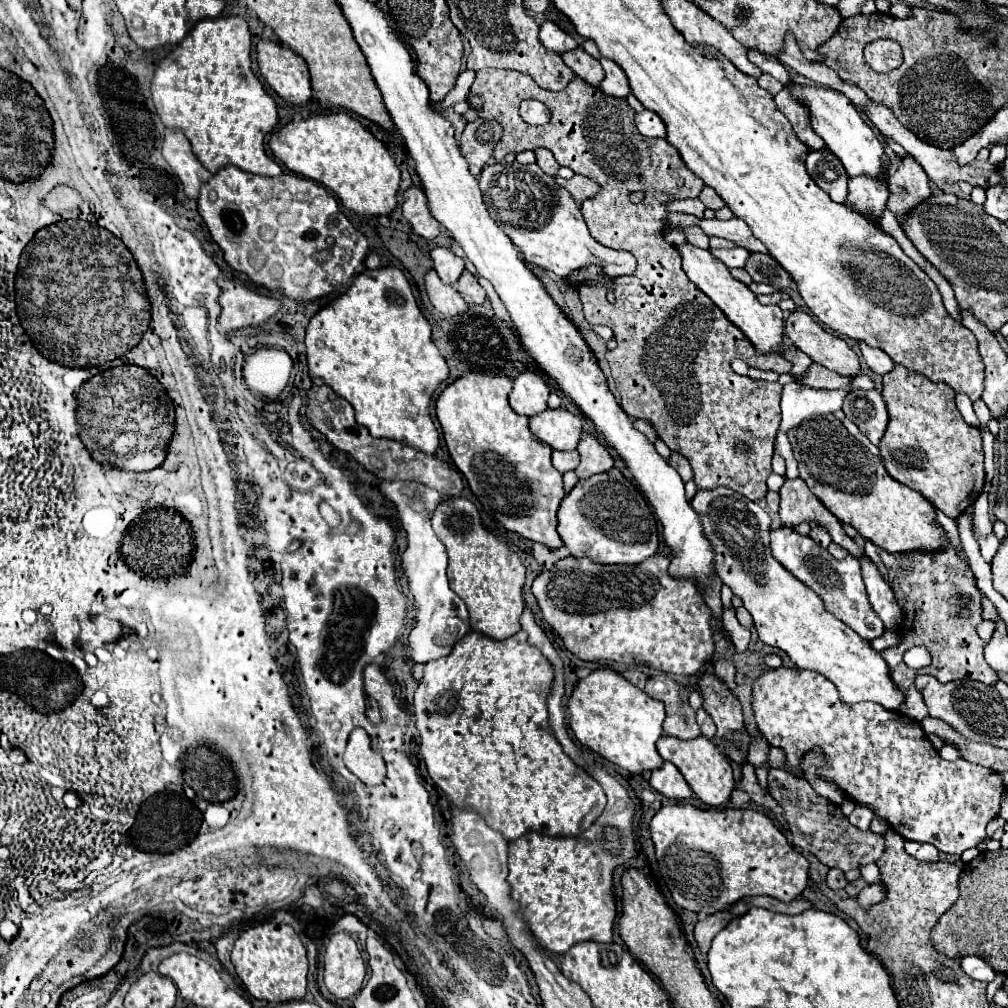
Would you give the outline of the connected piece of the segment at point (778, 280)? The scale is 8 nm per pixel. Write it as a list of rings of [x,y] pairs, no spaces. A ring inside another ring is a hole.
[[[750,253],[744,269],[750,273],[754,283],[768,283],[768,285],[774,285],[778,291],[790,287],[792,283],[790,275],[770,255]]]

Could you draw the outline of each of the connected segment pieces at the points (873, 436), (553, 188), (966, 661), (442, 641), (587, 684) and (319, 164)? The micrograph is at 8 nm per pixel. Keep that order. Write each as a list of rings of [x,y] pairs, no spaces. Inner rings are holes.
[[[856,391],[848,395],[842,410],[858,425],[860,433],[878,446],[888,425],[888,411],[882,403],[882,395],[878,391]]]
[[[514,161],[488,165],[480,173],[480,189],[486,199],[490,217],[522,251],[528,263],[552,271],[560,279],[590,265],[598,265],[602,273],[610,277],[632,275],[636,271],[636,259],[632,253],[608,249],[592,239],[580,205],[564,187],[554,181],[554,177],[546,175],[536,163],[520,165]]]
[[[944,535],[944,551],[938,551],[938,555],[920,555],[920,551],[914,551],[908,555],[892,555],[886,551],[880,551],[880,557],[890,571],[890,585],[906,617],[902,625],[902,629],[906,629],[906,635],[902,637],[900,647],[896,649],[892,647],[882,653],[884,661],[890,667],[892,681],[906,695],[904,715],[910,715],[916,721],[922,721],[928,715],[922,695],[914,687],[914,679],[918,675],[934,675],[942,683],[970,677],[986,685],[996,685],[998,677],[994,669],[984,661],[984,653],[982,653],[984,643],[974,629],[982,621],[980,617],[982,605],[980,605],[980,593],[976,589],[976,579],[970,565],[958,559],[946,535]],[[916,645],[924,645],[930,651],[932,655],[930,667],[916,671],[906,667],[906,663],[902,661],[904,653]]]
[[[382,481],[380,491],[396,505],[404,531],[408,533],[408,547],[402,555],[402,569],[408,579],[416,607],[414,615],[416,623],[408,637],[408,645],[412,651],[410,659],[414,663],[428,663],[446,657],[454,649],[454,645],[462,639],[462,635],[470,631],[470,625],[468,625],[466,605],[450,591],[446,579],[446,565],[448,565],[446,549],[430,527],[432,511],[436,509],[436,503],[440,503],[442,497],[438,491],[432,491],[430,487],[418,485],[414,481]]]
[[[602,667],[582,679],[568,699],[568,711],[574,737],[628,773],[642,775],[656,771],[664,763],[656,751],[656,741],[662,735],[664,705],[628,683],[616,671]]]
[[[330,113],[330,115],[314,115],[300,123],[288,123],[270,135],[268,141],[270,151],[278,161],[282,161],[292,173],[312,179],[324,187],[328,187],[346,209],[358,215],[388,215],[396,209],[396,193],[400,185],[400,169],[390,155],[390,151],[366,129],[360,121],[352,119],[346,113]]]

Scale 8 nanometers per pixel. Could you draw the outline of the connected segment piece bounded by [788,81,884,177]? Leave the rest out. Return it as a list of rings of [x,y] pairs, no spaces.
[[[788,83],[790,93],[796,101],[800,101],[804,107],[808,107],[810,113],[810,125],[818,137],[826,143],[826,147],[842,161],[846,173],[850,177],[856,175],[870,175],[876,177],[882,173],[880,167],[880,157],[884,155],[882,141],[878,135],[870,129],[870,125],[862,119],[862,115],[856,111],[856,107],[848,101],[846,95],[840,95],[838,91],[816,87],[816,85],[798,85],[798,83]]]

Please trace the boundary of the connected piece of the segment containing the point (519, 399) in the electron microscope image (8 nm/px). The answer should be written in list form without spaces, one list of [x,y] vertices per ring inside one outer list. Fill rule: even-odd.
[[[524,371],[514,379],[514,387],[508,395],[508,401],[518,415],[532,417],[546,409],[548,393],[550,389],[540,375]]]

